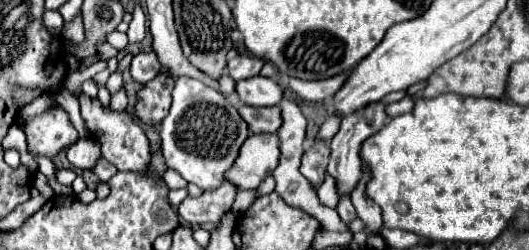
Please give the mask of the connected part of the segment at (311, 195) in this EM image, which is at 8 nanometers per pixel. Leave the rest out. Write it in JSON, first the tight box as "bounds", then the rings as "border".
{"bounds":[273,99,349,233],"border":[[[283,99],[283,101],[281,101],[281,117],[283,117],[283,123],[281,123],[279,131],[277,131],[277,135],[279,135],[279,139],[281,139],[281,159],[279,159],[277,169],[273,171],[273,179],[275,179],[275,183],[277,183],[277,185],[275,185],[275,193],[277,193],[287,205],[297,207],[297,209],[301,209],[301,211],[313,215],[313,217],[321,223],[323,229],[339,231],[339,233],[349,231],[347,223],[341,221],[341,217],[337,215],[335,209],[329,209],[329,207],[325,207],[325,205],[319,203],[315,189],[313,189],[311,183],[299,173],[301,157],[303,157],[303,153],[305,153],[305,149],[303,149],[303,139],[305,139],[305,125],[307,125],[307,121],[305,121],[301,109],[299,109],[293,101]]]}

